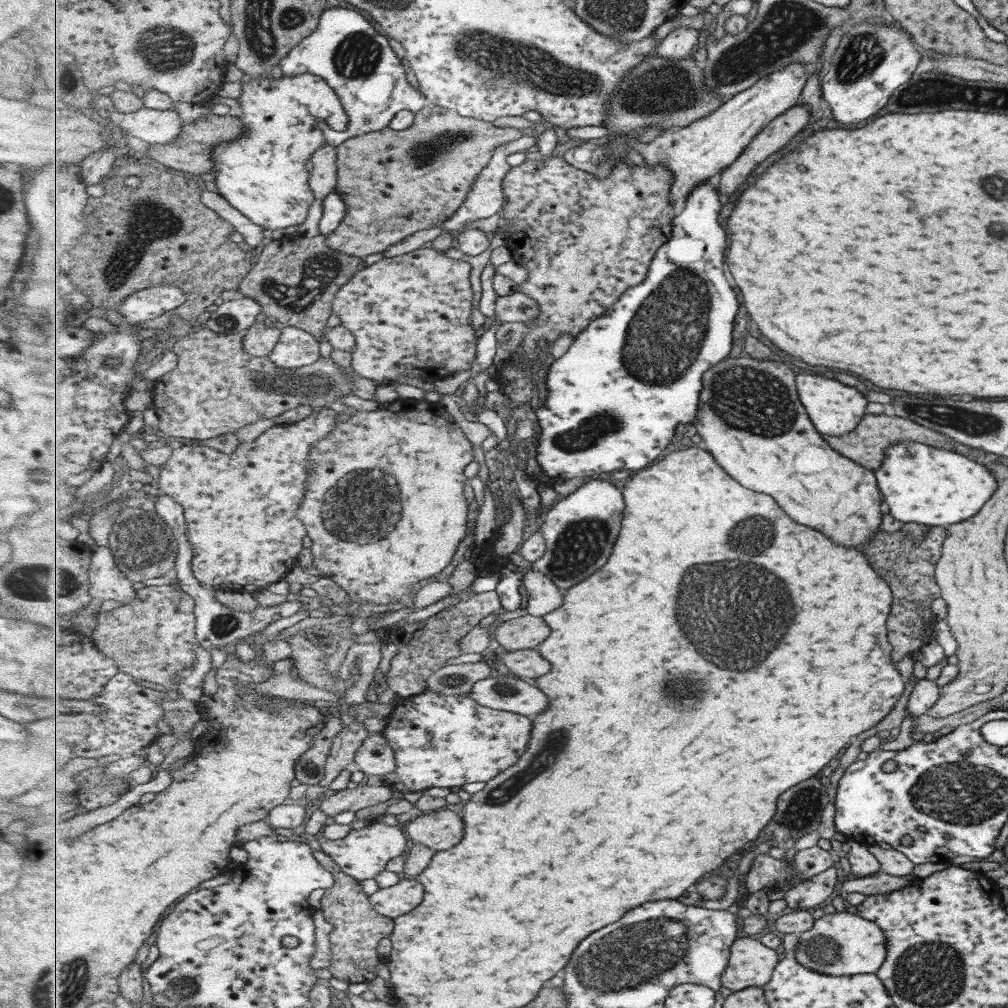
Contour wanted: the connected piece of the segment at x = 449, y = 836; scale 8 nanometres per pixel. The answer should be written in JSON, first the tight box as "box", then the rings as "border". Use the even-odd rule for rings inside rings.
{"box":[407,810,465,851],"border":[[[438,810],[417,817],[407,826],[414,843],[430,846],[435,851],[449,850],[459,845],[465,836],[464,820],[455,812]]]}

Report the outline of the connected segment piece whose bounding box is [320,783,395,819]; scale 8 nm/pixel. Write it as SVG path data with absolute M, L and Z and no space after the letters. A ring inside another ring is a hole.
M381 783L379 786L367 786L359 784L353 790L343 790L331 797L325 798L320 806L322 810L331 817L337 816L340 812L357 812L369 806L377 806L381 802L387 802L395 797L393 789Z

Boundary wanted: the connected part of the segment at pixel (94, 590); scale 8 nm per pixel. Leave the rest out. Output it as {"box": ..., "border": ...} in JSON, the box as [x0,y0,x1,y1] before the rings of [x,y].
{"box":[91,543,137,604],"border":[[[95,543],[92,550],[91,596],[96,602],[117,600],[121,604],[131,603],[137,597],[137,592],[133,588],[133,581],[127,580],[118,568],[113,549]]]}

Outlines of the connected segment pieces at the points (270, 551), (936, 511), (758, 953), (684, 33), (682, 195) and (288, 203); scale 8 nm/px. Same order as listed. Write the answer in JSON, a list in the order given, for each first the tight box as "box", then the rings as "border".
[{"box":[155,409,340,593],"border":[[[322,409],[317,413],[311,413],[305,419],[296,421],[293,424],[276,425],[273,428],[269,428],[259,438],[253,441],[241,442],[239,447],[230,454],[225,454],[221,450],[209,447],[191,447],[189,444],[172,450],[170,458],[155,471],[158,479],[158,490],[173,497],[185,509],[188,534],[194,548],[192,570],[201,582],[209,584],[216,589],[252,593],[269,586],[269,584],[275,584],[279,580],[283,580],[285,574],[291,572],[297,566],[301,550],[305,549],[309,544],[307,527],[297,517],[297,512],[299,512],[301,504],[303,504],[305,496],[307,496],[307,482],[309,481],[309,476],[311,476],[311,461],[309,461],[309,456],[311,456],[313,446],[320,440],[323,440],[323,438],[327,438],[327,434],[331,434],[337,428],[340,416],[335,410]]]},{"box":[875,442,997,528],"border":[[[901,442],[887,448],[875,478],[880,498],[893,519],[927,527],[945,528],[971,518],[997,490],[997,480],[985,465],[954,450],[949,452],[917,442]]]},{"box":[722,936,782,991],"border":[[[749,936],[737,939],[732,946],[732,957],[722,974],[724,986],[731,991],[749,987],[764,987],[772,980],[782,959],[775,949]]]},{"box":[657,26,699,60],"border":[[[677,26],[661,40],[657,53],[671,60],[690,58],[695,46],[699,44],[699,30]]]},{"box":[634,63,811,208],"border":[[[803,63],[789,65],[783,70],[765,76],[755,86],[731,96],[719,109],[697,119],[695,123],[679,130],[667,130],[657,140],[645,145],[637,144],[634,148],[645,158],[645,163],[649,166],[669,168],[675,180],[672,202],[681,208],[697,186],[710,179],[717,179],[770,122],[799,104],[810,71],[811,69]]]},{"box":[213,73,349,231],"border":[[[305,73],[295,77],[282,76],[279,80],[245,78],[242,81],[241,95],[237,99],[241,101],[239,118],[243,119],[247,132],[239,140],[220,145],[213,154],[215,184],[219,194],[265,229],[272,231],[304,223],[316,201],[310,172],[313,156],[321,144],[326,144],[325,136],[315,120],[322,118],[331,128],[345,130],[349,126],[349,115],[341,98],[323,77]]]}]

